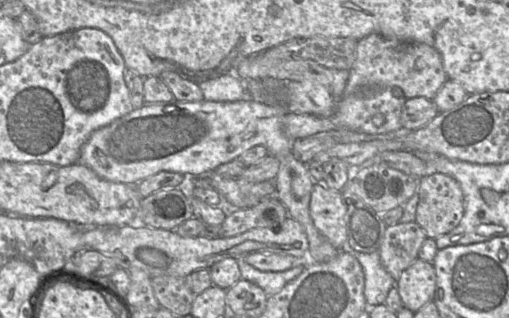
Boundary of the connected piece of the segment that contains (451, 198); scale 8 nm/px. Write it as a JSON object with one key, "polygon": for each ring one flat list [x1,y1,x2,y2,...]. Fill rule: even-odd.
{"polygon":[[434,173,418,181,419,201,415,222,424,230,427,238,436,239,453,230,464,215,464,195,462,188,453,177]]}

